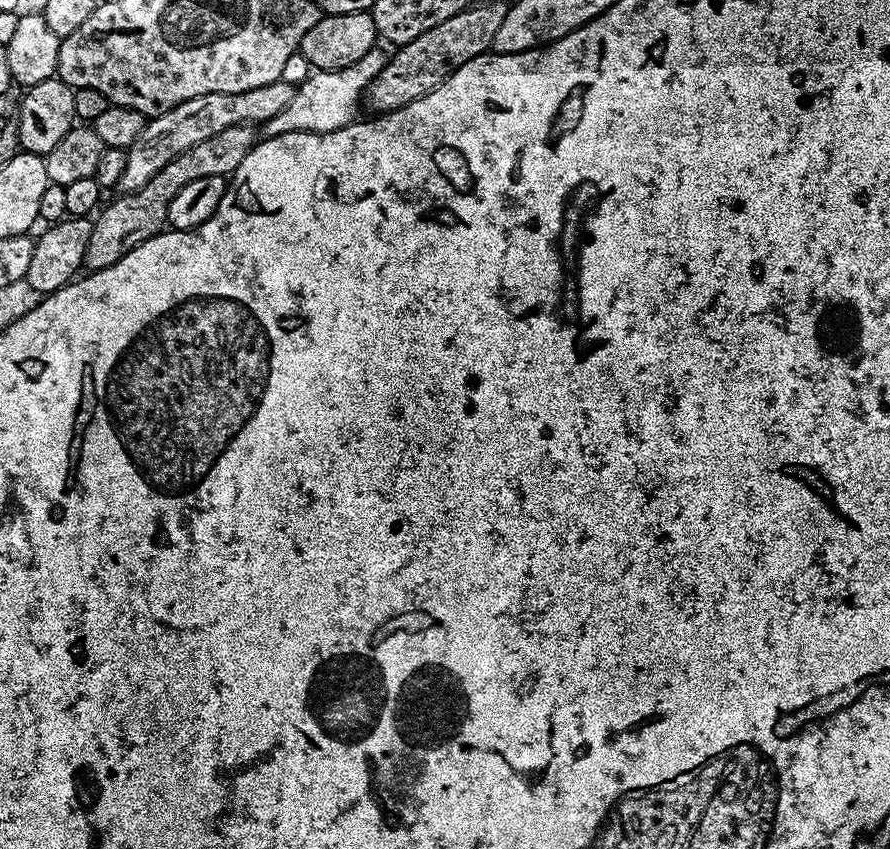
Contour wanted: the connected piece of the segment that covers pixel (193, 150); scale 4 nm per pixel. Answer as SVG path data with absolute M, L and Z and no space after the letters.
M253 125L230 126L230 130L221 130L214 134L214 138L206 138L206 142L198 142L198 146L190 146L190 150L178 154L178 158L162 166L162 170L158 170L158 174L154 174L154 178L150 178L146 186L117 195L117 200L112 200L109 204L107 201L92 220L90 246L86 250L84 268L97 272L106 266L112 266L114 262L118 262L118 258L130 254L134 246L165 231L168 207L170 202L174 202L174 194L178 194L178 190L182 190L186 182L194 182L194 178L227 177L240 165L242 158L246 158L257 138L258 132Z

